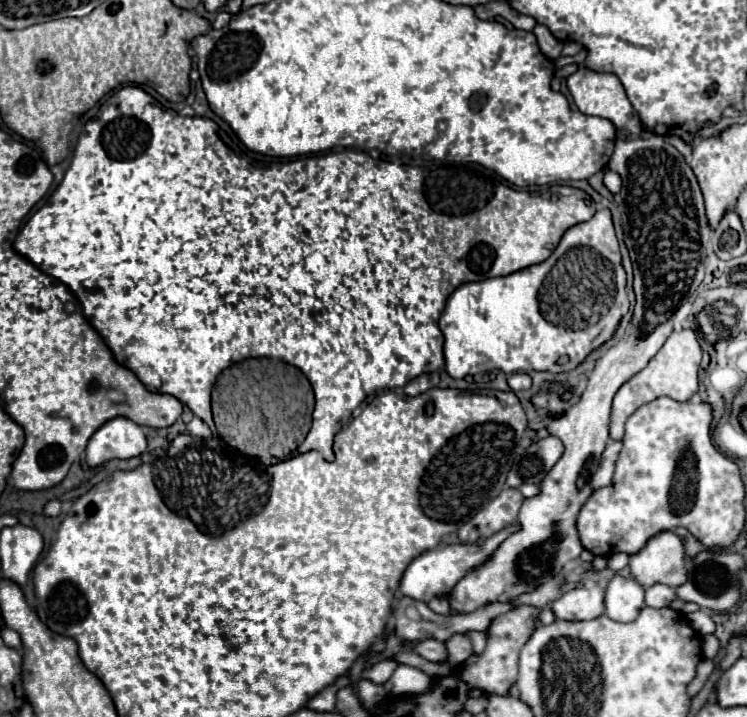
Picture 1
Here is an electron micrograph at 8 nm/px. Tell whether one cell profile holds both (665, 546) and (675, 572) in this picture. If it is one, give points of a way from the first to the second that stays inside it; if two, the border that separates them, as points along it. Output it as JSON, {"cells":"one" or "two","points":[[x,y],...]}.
{"cells":"one","points":[[674,559]]}

